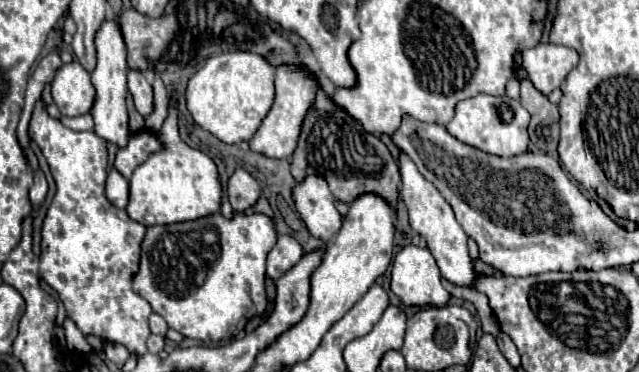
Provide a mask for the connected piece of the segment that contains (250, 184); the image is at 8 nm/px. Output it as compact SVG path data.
M236 169L236 173L228 181L228 199L236 213L242 213L256 205L260 197L258 181L244 169Z

